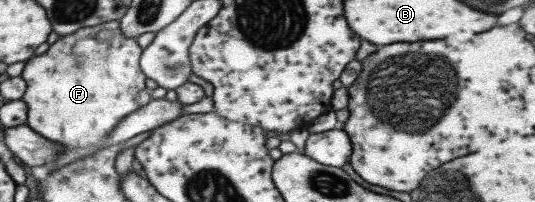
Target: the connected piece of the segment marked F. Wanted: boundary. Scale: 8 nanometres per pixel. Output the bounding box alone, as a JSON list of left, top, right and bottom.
[19,20,150,173]

